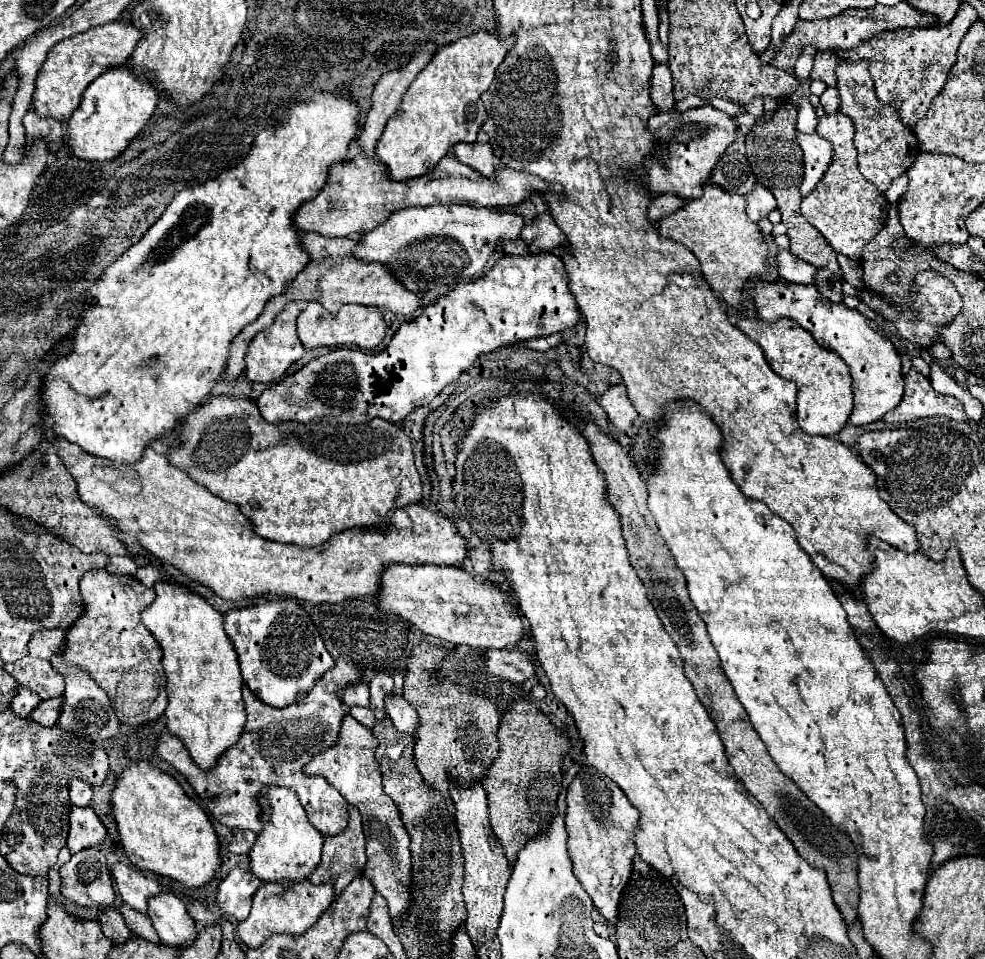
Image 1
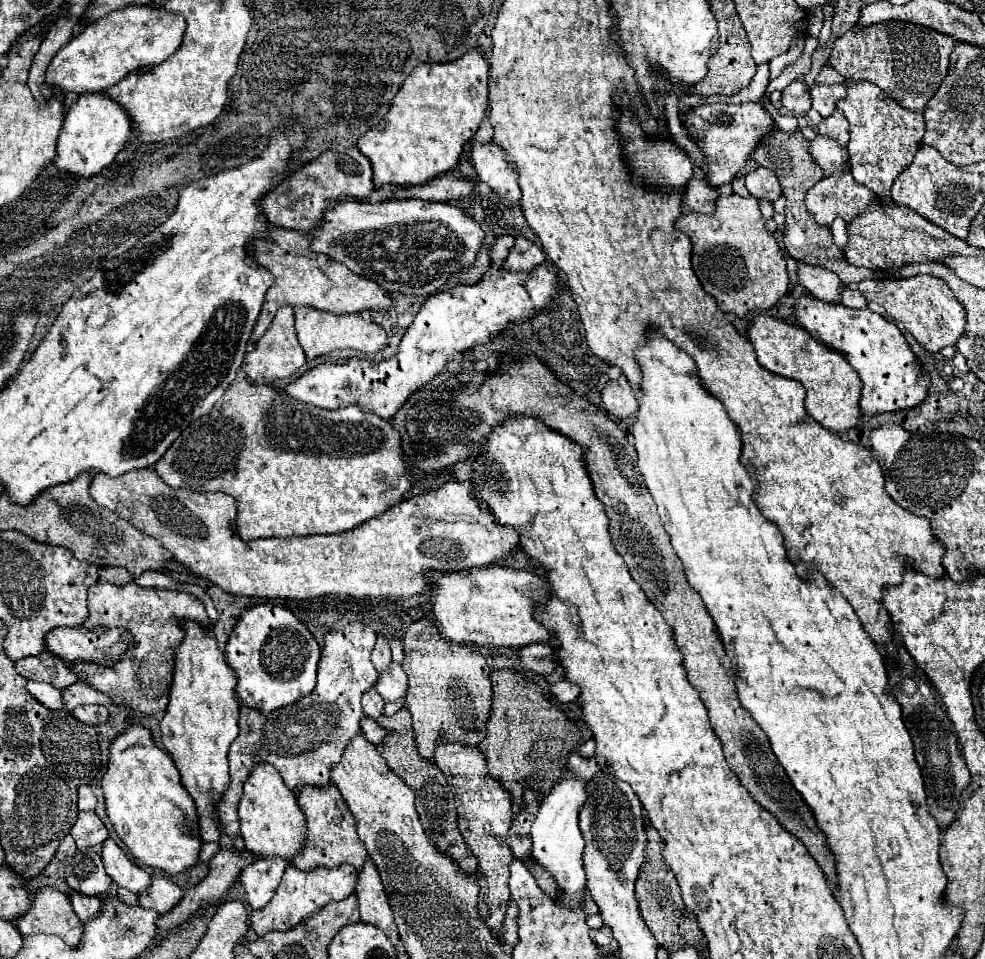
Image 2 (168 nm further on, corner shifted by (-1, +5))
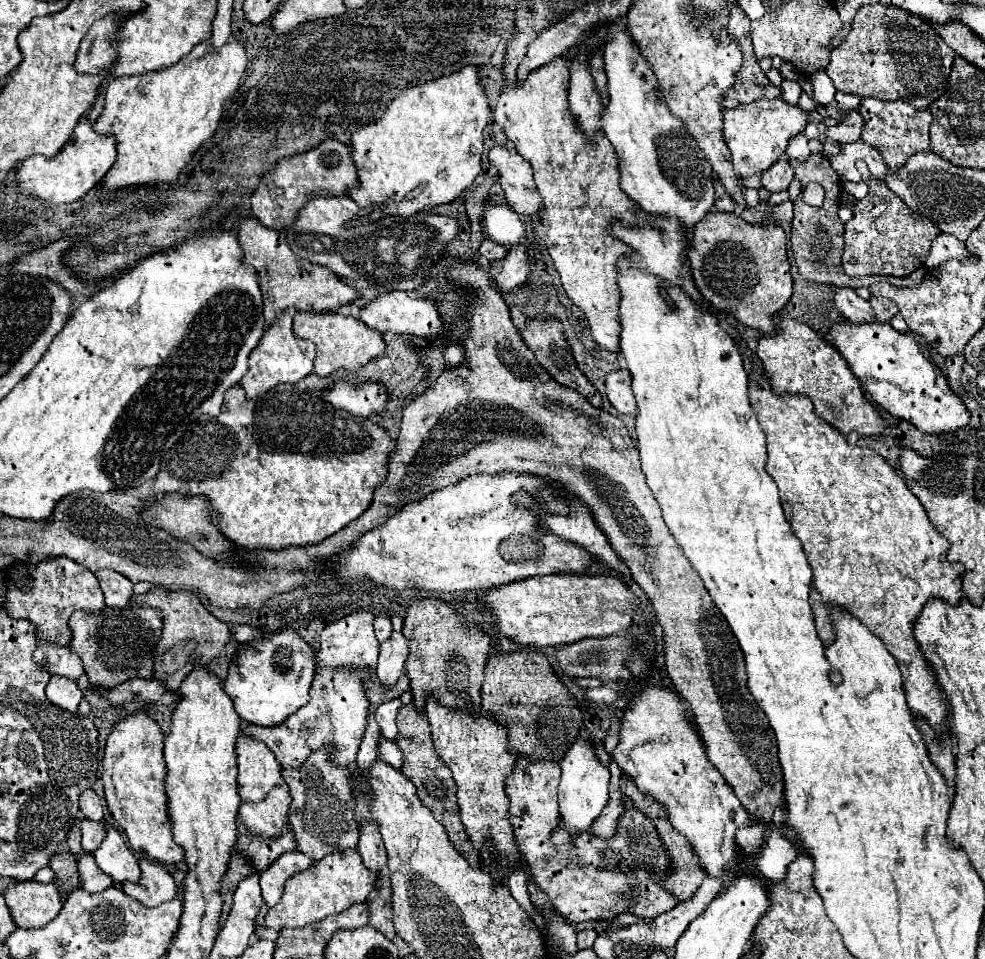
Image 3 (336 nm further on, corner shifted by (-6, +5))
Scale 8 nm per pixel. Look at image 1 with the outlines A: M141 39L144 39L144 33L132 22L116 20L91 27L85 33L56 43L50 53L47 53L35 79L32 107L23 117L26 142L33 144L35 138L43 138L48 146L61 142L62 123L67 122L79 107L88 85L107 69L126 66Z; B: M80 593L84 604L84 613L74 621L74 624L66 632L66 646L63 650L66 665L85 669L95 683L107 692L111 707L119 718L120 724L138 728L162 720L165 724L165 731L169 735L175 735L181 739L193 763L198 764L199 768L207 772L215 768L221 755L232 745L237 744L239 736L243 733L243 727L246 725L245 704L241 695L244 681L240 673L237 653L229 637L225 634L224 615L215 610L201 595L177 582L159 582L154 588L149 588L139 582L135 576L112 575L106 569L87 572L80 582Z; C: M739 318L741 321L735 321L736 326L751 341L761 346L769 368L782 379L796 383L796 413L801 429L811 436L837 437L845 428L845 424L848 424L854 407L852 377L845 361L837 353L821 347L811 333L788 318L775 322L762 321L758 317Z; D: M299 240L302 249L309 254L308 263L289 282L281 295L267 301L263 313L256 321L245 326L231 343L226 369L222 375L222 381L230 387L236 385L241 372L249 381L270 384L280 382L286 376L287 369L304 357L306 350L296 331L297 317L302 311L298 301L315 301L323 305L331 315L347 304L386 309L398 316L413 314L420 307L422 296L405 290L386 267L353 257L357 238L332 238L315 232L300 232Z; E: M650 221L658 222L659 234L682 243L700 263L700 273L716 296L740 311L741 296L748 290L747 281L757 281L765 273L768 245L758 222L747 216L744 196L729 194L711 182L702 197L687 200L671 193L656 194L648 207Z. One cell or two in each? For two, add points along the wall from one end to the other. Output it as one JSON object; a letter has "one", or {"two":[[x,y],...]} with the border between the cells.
{"A":{"two":[[32,105],[41,116],[53,117],[62,122]]},"B":{"two":[[154,588],[155,598],[142,611],[141,619],[162,652],[167,697],[162,720]]},"C":"one","D":{"two":[[297,302],[290,301],[273,318],[270,325],[248,343],[243,372]]},"E":{"two":[[688,200],[677,210],[657,221]]}}

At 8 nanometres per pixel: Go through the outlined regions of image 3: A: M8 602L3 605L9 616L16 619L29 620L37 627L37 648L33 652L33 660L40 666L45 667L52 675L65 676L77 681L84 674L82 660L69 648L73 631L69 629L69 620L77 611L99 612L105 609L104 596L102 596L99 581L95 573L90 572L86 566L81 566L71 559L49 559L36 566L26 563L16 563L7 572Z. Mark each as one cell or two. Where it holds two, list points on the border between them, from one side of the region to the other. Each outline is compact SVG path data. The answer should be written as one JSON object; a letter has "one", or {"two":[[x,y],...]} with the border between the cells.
{"A":{"two":[[38,644],[42,640],[47,640],[56,644],[67,645]]}}

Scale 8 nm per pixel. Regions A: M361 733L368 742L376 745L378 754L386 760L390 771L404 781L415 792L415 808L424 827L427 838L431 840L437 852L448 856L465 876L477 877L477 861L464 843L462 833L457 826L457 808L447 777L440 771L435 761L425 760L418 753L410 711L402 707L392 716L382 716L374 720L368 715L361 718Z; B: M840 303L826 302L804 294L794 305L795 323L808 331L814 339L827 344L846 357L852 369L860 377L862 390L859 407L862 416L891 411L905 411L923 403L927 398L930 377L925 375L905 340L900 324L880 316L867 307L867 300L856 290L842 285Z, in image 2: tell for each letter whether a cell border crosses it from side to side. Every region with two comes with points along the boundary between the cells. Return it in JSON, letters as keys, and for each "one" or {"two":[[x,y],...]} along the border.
{"A":{"two":[[377,720],[376,722],[384,730],[384,737],[376,745]]},"B":{"two":[[840,303],[852,308],[866,307]]}}

